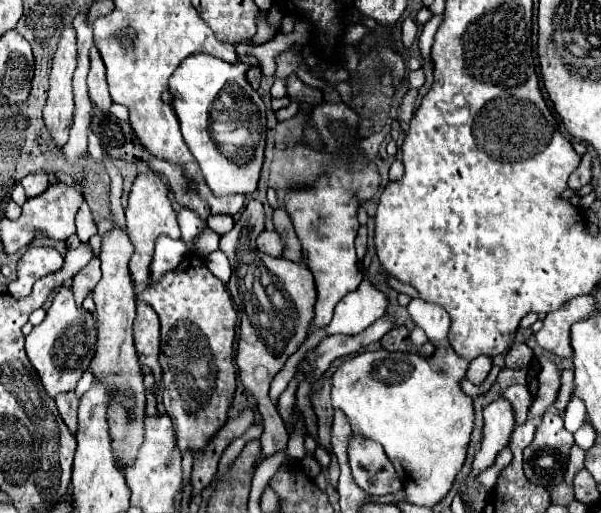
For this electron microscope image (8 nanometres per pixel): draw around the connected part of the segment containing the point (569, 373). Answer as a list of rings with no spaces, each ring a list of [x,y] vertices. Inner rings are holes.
[[[563,370],[561,372],[561,387],[559,394],[557,394],[557,400],[555,400],[555,408],[563,414],[567,404],[571,399],[574,390],[574,370]]]

